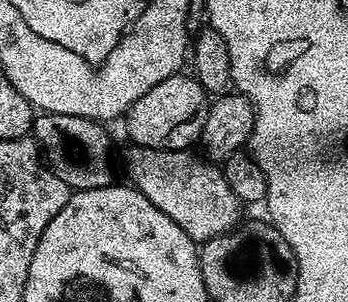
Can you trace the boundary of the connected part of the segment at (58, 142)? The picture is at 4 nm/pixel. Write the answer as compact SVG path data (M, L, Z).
M39 113L35 117L32 127L32 137L38 143L38 149L45 165L50 167L50 171L64 184L68 184L71 191L95 190L96 188L108 188L115 185L114 178L114 146L110 143L110 134L105 125L100 122L93 122L85 116L64 116L63 114Z

